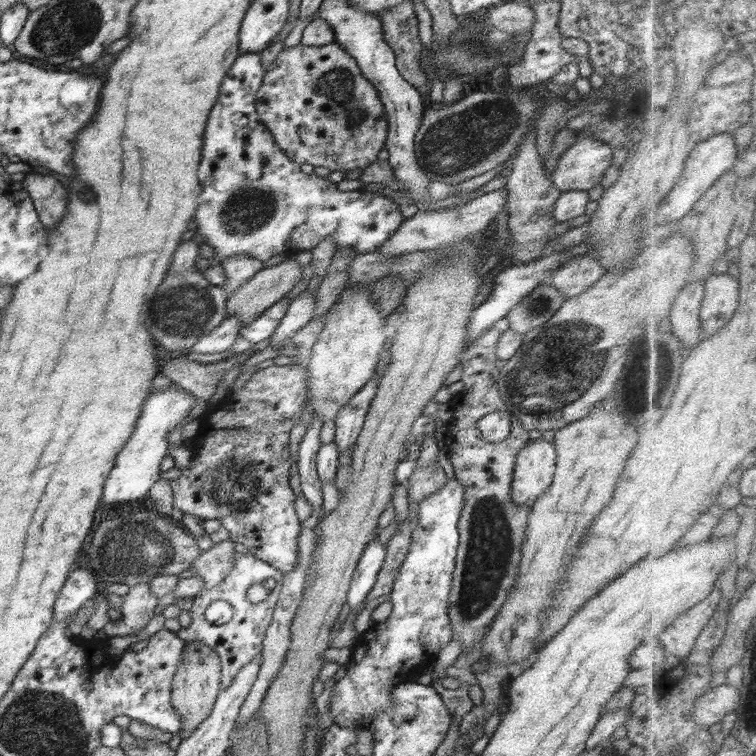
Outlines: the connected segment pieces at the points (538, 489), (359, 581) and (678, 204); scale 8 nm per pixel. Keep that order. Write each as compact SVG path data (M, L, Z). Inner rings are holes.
M543 437L530 439L516 456L511 485L512 502L532 507L549 490L556 471L556 449Z
M380 530L376 531L376 536L364 548L363 555L358 561L356 570L350 581L346 604L349 605L351 611L355 611L364 604L366 596L374 588L378 571L382 568L386 551L378 538L379 533Z
M732 133L718 135L716 138L698 144L698 148L690 156L690 162L687 164L683 179L675 186L675 190L663 200L663 206L660 207L658 214L659 228L664 228L664 226L668 226L670 222L676 222L676 220L681 221L684 216L688 216L698 200L738 164L740 157Z

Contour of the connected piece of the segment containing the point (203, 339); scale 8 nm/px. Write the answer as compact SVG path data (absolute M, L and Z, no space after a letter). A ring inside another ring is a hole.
M236 315L226 317L212 332L201 336L198 342L195 342L189 352L198 352L198 354L218 354L226 352L232 348L232 344L239 337L241 328L240 319Z

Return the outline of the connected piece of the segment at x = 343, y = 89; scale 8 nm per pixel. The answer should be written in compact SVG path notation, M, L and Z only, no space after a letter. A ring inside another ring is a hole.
M336 42L312 47L300 43L282 50L277 60L267 68L255 95L260 121L272 133L275 143L288 158L300 165L324 166L331 171L341 170L346 173L348 170L370 166L378 160L380 150L385 148L388 117L379 92L362 76L356 60Z

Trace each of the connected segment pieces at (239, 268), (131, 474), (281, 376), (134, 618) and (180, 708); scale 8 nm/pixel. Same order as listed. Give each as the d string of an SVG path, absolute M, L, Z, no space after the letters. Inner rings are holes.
M238 255L230 257L222 262L220 265L225 272L224 290L227 293L235 291L240 288L240 285L246 284L259 270L262 270L264 264L262 261L250 258L246 255Z
M178 385L165 390L153 390L147 396L135 429L128 442L120 449L115 466L105 481L102 498L104 504L109 508L116 508L122 504L138 504L147 498L150 488L160 479L162 460L169 456L168 435L180 422L185 421L194 406L192 395Z
M272 364L270 367L259 369L256 371L249 380L246 381L244 387L238 391L229 391L228 395L217 404L208 404L208 409L205 414L202 414L198 420L201 422L199 431L197 435L194 435L188 448L192 450L192 460L187 468L180 470L181 474L176 479L170 480L170 488L172 488L173 494L173 506L180 509L183 514L194 514L196 518L202 521L207 521L211 519L216 519L222 522L222 528L226 529L230 534L229 540L234 543L244 544L248 548L249 553L253 554L256 558L263 560L273 566L276 570L279 570L282 574L286 574L294 570L297 567L297 562L299 559L299 535L301 530L301 523L296 515L294 491L292 491L292 486L290 485L291 476L291 466L293 461L290 457L290 451L288 448L288 443L290 442L290 431L296 424L301 422L300 416L304 412L305 400L307 400L307 379L308 370L303 366L297 365L284 365L278 366ZM268 490L268 506L264 506L262 502L258 502L258 498L262 496L262 492Z
M140 583L130 587L128 594L123 596L124 603L120 608L121 620L108 622L108 635L126 636L136 634L154 618L159 598L150 593L148 583Z
M199 642L186 643L179 667L172 681L171 705L180 715L180 738L184 741L210 716L218 693L221 691L221 660L213 648Z

